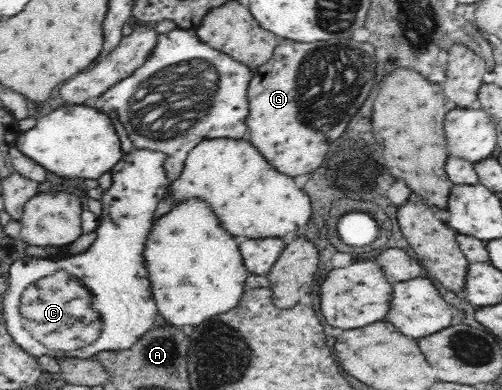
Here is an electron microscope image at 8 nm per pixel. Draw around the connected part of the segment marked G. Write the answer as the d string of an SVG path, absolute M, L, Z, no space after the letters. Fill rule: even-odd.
M283 38L274 49L272 58L253 69L248 87L250 115L248 115L247 139L264 151L266 159L272 159L276 168L291 176L312 173L326 159L330 143L336 141L350 119L360 111L376 83L376 53L370 42L352 43L352 38L332 38L326 41L304 43Z

